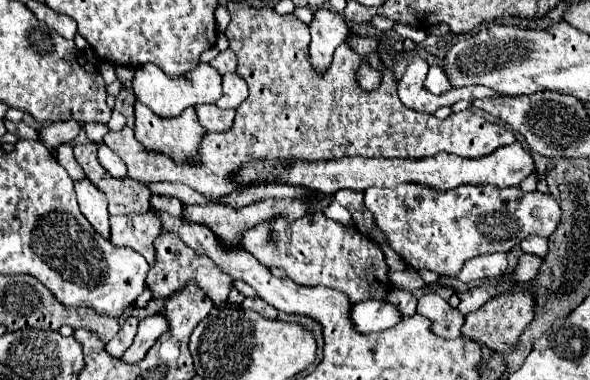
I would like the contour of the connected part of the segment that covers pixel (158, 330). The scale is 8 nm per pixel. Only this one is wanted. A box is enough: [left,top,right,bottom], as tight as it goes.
[121,315,169,363]

